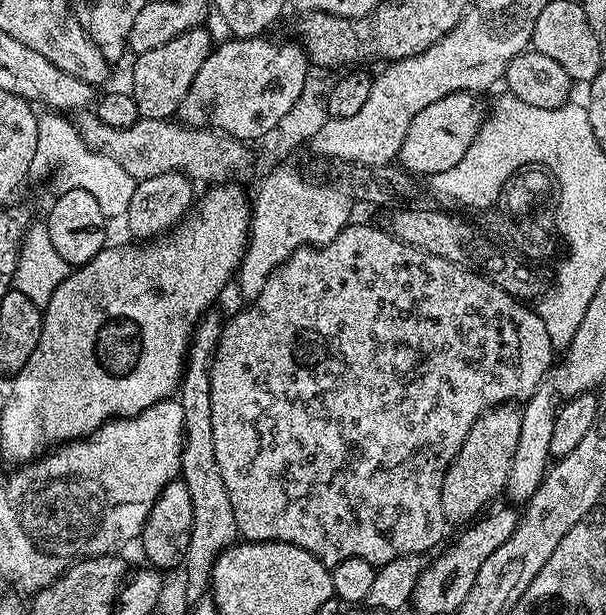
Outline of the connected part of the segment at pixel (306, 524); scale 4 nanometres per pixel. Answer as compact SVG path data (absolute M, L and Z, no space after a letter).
M354 222L342 231L330 243L300 247L293 253L286 263L278 267L277 272L263 285L263 293L248 304L246 311L241 311L233 320L226 322L221 328L221 340L217 343L217 352L213 355L213 363L209 367L211 377L211 434L215 436L215 462L219 465L219 473L223 473L223 482L227 485L227 497L231 497L231 509L235 509L235 525L237 534L242 540L248 542L287 542L291 545L301 546L317 555L322 562L332 565L343 561L347 557L359 557L363 561L380 565L390 563L404 555L421 555L429 551L445 535L447 522L440 505L440 493L443 489L445 471L459 453L472 426L485 411L498 407L501 404L516 404L518 401L530 399L539 389L541 383L546 382L549 366L553 363L555 349L551 345L551 337L547 337L547 325L537 316L532 306L526 305L522 300L511 297L499 285L495 285L484 275L469 271L457 263L447 261L443 257L435 257L418 247L407 245L399 241L388 230L380 231L377 227L368 227L365 223Z

